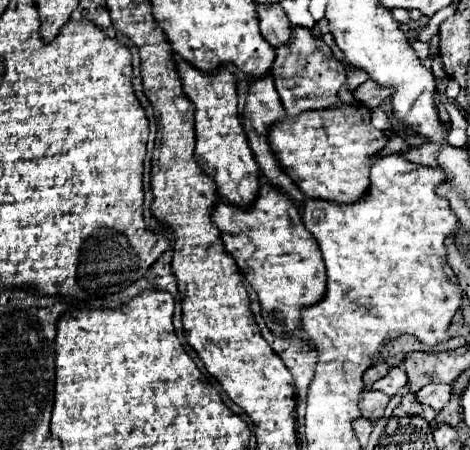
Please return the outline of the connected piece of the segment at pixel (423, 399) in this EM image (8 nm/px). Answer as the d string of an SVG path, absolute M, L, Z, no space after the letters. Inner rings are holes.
M427 384L425 388L421 388L415 394L417 402L421 402L425 406L431 406L435 412L439 412L449 402L449 396L451 396L451 386L449 384Z

